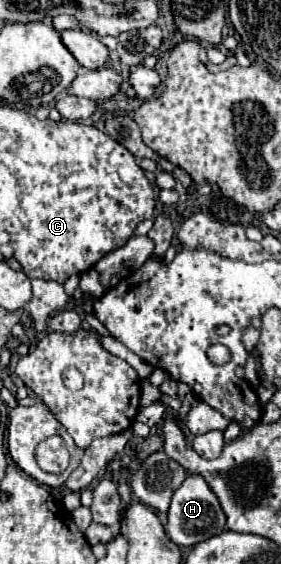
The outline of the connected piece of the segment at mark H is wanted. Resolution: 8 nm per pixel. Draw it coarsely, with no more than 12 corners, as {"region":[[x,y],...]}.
{"region":[[201,475],[173,493],[167,535],[191,547],[225,531]]}

